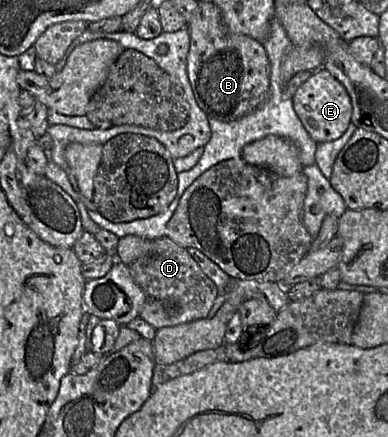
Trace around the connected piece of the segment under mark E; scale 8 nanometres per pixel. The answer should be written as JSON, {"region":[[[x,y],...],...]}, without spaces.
{"region":[[[326,69],[312,71],[312,75],[292,96],[293,108],[314,141],[329,142],[340,138],[352,118],[352,103],[345,87]]]}

